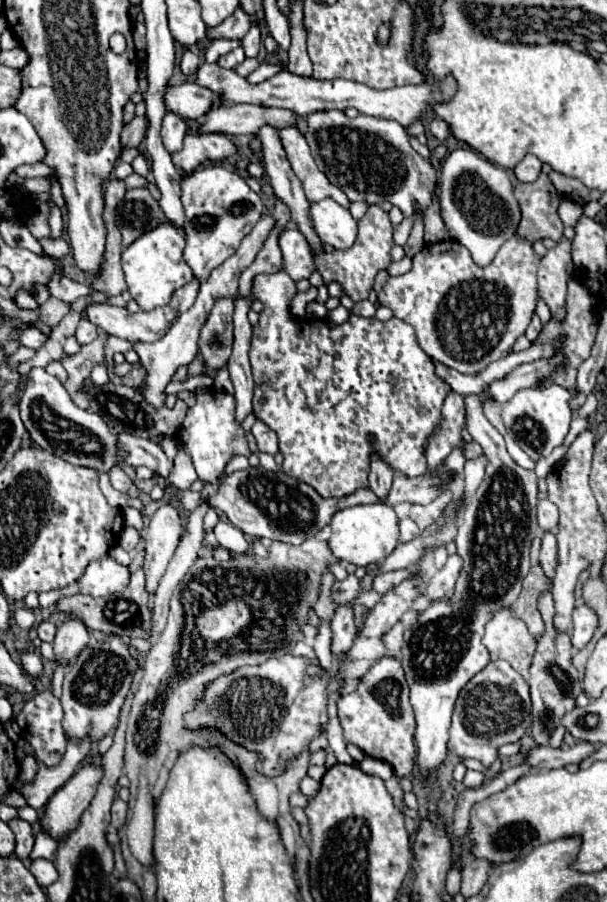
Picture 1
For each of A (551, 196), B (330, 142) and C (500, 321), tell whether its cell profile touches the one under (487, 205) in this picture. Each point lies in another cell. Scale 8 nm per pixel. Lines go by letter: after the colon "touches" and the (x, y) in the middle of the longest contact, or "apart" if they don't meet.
A: touches (519, 208)
B: touches (438, 181)
C: touches (471, 255)

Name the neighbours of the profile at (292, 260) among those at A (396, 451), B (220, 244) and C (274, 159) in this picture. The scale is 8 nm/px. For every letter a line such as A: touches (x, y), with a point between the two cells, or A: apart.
A: touches (289, 275)
B: apart
C: touches (305, 238)

